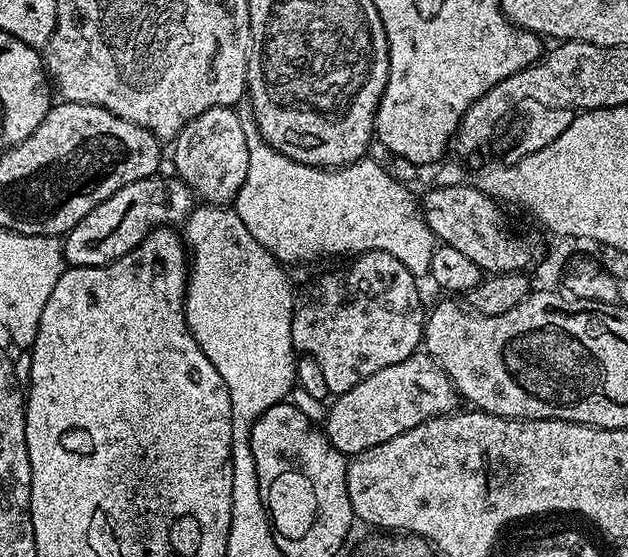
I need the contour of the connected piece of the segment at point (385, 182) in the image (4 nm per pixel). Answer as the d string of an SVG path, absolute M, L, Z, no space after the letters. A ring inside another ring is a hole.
M249 131L246 135L246 143L250 151L250 163L246 171L246 183L242 183L242 187L238 191L234 208L236 214L242 219L242 223L246 223L246 231L250 231L250 235L254 235L254 239L258 239L258 243L262 243L262 247L266 247L266 251L272 254L277 261L287 263L287 261L308 261L311 257L316 257L319 253L324 253L327 249L338 249L340 251L347 250L350 255L357 253L366 253L369 249L381 249L390 255L394 255L394 259L398 259L398 263L402 263L402 267L406 267L406 271L410 271L417 279L424 279L429 276L432 267L432 256L438 248L438 242L435 234L432 233L428 226L428 221L424 218L424 210L418 197L411 193L409 186L403 181L397 181L387 168L380 166L376 161L368 161L369 159L361 159L352 165L343 165L341 169L316 169L313 165L303 165L294 159L290 159L286 155L277 153L271 149L259 133Z

